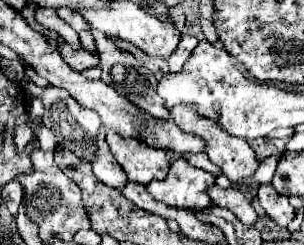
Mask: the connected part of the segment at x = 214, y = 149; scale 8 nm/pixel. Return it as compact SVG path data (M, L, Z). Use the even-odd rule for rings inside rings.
M175 106L171 110L171 120L183 130L183 132L189 132L189 134L195 134L195 136L201 136L205 142L207 142L207 156L213 164L217 164L221 168L221 172L233 182L241 182L241 178L249 178L255 174L255 170L259 168L259 158L255 154L255 150L247 144L247 140L241 140L237 136L229 136L227 132L223 132L217 124L205 120L205 118L197 118L195 116L195 108L193 106Z

